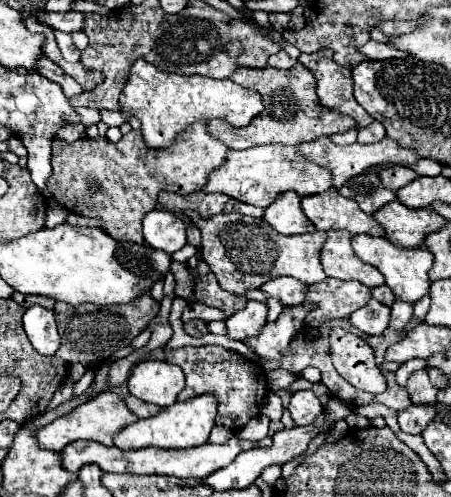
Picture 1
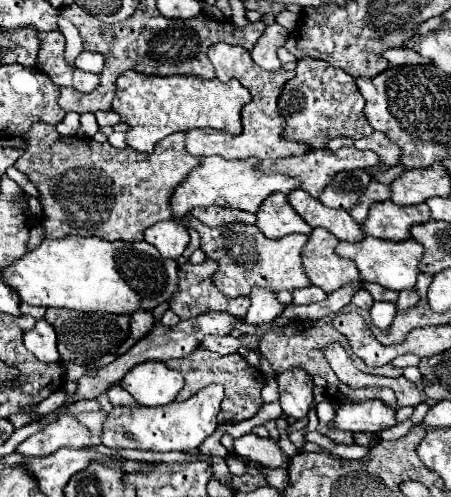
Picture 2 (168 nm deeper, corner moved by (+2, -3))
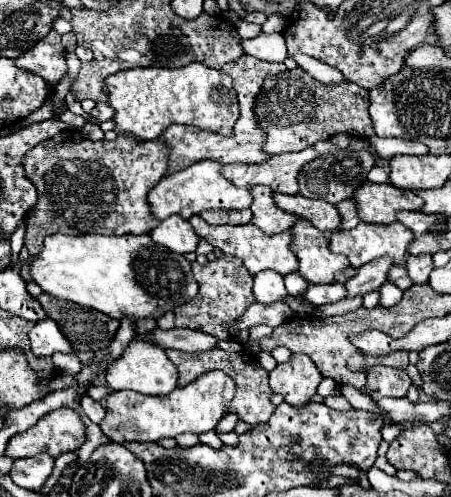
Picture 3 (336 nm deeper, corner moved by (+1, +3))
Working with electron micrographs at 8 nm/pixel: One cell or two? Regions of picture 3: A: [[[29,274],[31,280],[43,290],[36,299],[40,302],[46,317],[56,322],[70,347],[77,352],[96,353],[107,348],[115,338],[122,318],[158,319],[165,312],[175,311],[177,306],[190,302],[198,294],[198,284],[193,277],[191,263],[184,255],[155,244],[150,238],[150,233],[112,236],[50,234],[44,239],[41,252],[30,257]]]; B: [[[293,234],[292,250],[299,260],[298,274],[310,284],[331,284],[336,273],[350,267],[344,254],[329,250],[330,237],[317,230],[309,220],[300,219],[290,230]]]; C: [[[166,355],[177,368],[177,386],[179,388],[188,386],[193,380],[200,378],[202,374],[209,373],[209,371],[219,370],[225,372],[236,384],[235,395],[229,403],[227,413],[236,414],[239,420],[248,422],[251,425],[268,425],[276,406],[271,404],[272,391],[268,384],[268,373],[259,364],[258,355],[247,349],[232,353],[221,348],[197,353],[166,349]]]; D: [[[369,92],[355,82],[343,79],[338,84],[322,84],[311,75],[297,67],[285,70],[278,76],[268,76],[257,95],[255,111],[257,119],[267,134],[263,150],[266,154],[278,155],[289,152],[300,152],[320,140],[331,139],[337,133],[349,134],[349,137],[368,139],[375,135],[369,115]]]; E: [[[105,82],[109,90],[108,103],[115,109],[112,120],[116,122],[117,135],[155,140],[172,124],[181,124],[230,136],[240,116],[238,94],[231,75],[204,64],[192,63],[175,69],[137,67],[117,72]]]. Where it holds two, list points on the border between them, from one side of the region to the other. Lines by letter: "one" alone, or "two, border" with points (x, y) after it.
A: two, border (43, 292), (45, 291), (54, 297), (79, 303), (86, 307), (93, 307), (119, 321)
B: one
C: one
D: one
E: one

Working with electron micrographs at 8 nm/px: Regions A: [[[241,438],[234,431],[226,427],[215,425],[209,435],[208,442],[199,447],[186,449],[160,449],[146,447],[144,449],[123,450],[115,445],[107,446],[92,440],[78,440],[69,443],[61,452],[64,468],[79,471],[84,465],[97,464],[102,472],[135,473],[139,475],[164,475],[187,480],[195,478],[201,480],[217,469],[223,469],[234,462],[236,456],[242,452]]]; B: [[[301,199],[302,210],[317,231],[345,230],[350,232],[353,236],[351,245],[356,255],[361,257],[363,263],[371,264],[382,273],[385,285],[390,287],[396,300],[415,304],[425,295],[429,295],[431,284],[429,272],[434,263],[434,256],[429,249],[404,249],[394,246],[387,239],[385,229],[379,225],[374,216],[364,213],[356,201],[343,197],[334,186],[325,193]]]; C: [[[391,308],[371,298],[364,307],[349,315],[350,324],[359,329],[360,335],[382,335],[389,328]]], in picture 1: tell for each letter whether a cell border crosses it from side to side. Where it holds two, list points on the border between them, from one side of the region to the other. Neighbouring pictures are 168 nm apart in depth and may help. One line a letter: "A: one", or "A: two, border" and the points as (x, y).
A: two, border (235, 434), (231, 435), (224, 442), (208, 442)
B: two, border (353, 236), (361, 233), (372, 236), (384, 236)
C: one

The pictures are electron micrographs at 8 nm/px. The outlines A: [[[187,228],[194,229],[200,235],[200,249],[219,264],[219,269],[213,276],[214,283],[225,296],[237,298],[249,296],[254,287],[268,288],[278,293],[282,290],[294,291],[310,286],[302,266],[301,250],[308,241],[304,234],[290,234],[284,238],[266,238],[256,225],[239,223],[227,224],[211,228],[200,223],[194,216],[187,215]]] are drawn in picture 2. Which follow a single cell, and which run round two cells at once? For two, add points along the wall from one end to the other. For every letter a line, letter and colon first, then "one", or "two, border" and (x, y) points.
A: one

